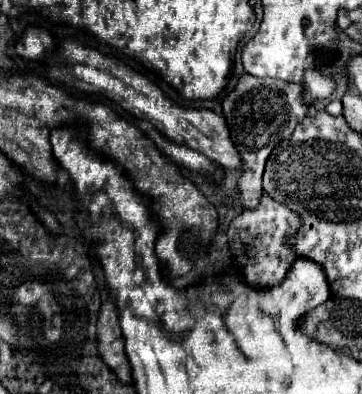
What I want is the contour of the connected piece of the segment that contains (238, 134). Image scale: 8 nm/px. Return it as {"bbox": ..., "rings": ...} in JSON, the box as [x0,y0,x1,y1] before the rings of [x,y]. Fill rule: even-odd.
{"bbox":[222,74,310,208],"rings":[[[242,74],[236,88],[224,98],[222,110],[230,128],[230,136],[244,160],[244,174],[238,180],[242,190],[240,206],[256,208],[262,194],[262,174],[268,156],[284,138],[292,136],[292,130],[310,112],[310,106],[304,102],[304,88],[300,84],[288,84],[276,78],[256,78]]]}

